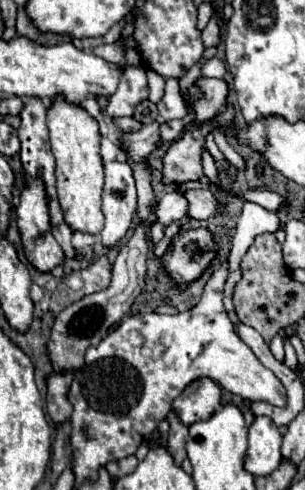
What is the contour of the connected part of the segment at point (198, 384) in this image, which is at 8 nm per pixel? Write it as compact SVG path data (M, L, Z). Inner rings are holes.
M199 378L191 382L183 390L183 394L173 400L171 410L177 414L181 424L191 426L197 420L211 418L219 406L221 406L221 388L209 378Z

